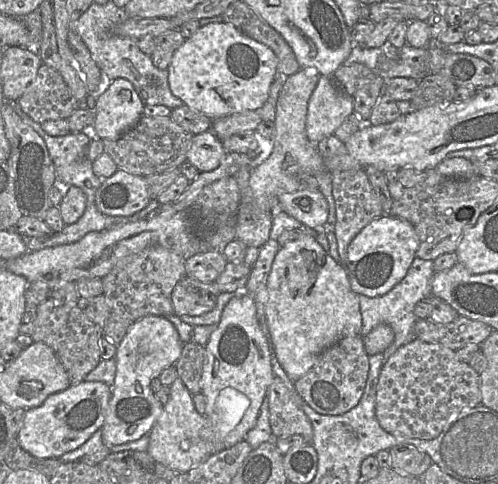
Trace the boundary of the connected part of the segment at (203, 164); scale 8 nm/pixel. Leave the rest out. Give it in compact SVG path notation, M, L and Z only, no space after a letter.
M209 130L193 136L187 161L192 163L199 172L208 172L216 169L226 154L222 141Z

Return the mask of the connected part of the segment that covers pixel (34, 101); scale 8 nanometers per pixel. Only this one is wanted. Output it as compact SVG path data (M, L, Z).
M46 64L40 66L16 103L39 124L47 120L67 119L78 107L63 77Z

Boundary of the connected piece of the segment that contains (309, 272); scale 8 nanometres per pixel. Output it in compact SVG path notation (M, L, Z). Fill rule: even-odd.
M310 235L288 241L279 248L268 276L267 292L265 313L274 350L279 363L293 381L304 376L324 350L345 337L361 333L358 294L351 289L347 269L343 264L336 263Z

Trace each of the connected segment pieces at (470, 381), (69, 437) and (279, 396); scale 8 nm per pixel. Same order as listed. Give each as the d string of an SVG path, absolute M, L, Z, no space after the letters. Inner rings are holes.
M413 339L401 346L384 363L376 392L376 417L380 426L394 436L432 440L439 436L451 416L481 404L480 375L468 363L456 358L455 351L437 343Z
M82 381L49 395L42 405L27 409L17 434L21 448L32 456L59 458L84 444L103 425L111 387L103 382Z
M274 377L267 397L272 435L277 438L300 435L312 444L312 424L280 378Z

